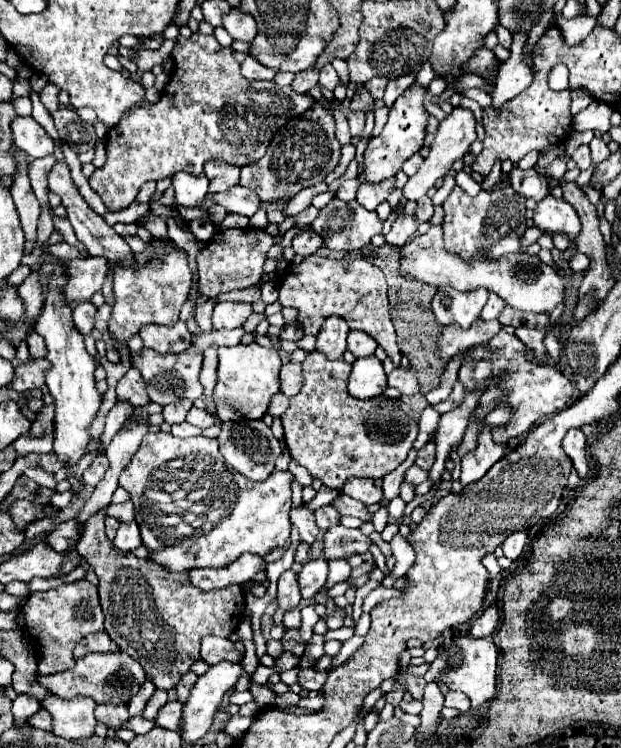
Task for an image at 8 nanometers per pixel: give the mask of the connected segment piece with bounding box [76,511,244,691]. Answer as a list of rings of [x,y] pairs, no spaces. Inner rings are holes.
[[[104,511],[90,517],[90,523],[86,523],[84,533],[78,539],[76,551],[80,557],[88,561],[88,565],[98,575],[98,593],[100,593],[100,605],[106,617],[106,633],[110,639],[118,645],[120,651],[128,653],[132,659],[136,659],[146,677],[156,685],[156,689],[170,691],[176,687],[180,677],[190,669],[194,661],[200,659],[200,639],[204,635],[220,635],[230,637],[238,623],[244,619],[244,593],[238,585],[224,587],[222,591],[208,591],[202,593],[196,587],[190,587],[190,581],[186,579],[186,573],[182,575],[166,575],[162,567],[154,567],[150,559],[138,559],[132,553],[118,551],[112,541],[104,535]]]

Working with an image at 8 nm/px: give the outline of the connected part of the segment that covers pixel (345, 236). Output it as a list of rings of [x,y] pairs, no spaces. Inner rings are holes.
[[[332,199],[324,209],[320,209],[320,215],[310,223],[310,229],[324,239],[324,247],[336,249],[336,251],[356,251],[362,249],[371,242],[372,235],[380,233],[384,223],[380,221],[376,211],[366,211],[358,201],[340,201]]]

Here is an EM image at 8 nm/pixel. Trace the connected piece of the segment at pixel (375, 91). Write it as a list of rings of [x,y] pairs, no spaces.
[[[374,77],[374,79],[370,79],[364,87],[370,91],[370,95],[372,95],[372,99],[380,99],[382,95],[384,95],[384,87],[386,87],[386,79],[378,79],[378,77]]]

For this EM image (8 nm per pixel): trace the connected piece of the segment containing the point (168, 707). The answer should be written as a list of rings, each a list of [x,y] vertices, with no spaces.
[[[172,701],[172,703],[166,703],[156,719],[154,719],[154,725],[156,727],[164,727],[164,729],[172,729],[172,731],[178,731],[178,715],[182,715],[182,703],[178,701]]]

